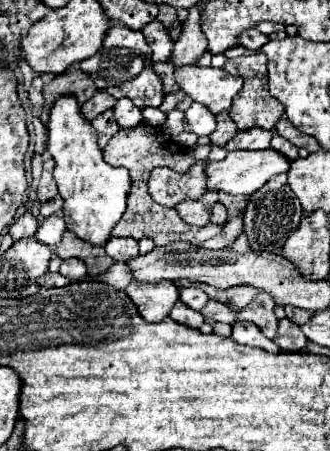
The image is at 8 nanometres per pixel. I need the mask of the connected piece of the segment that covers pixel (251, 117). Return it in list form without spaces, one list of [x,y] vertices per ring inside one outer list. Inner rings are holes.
[[[256,51],[252,55],[242,55],[242,57],[236,57],[232,61],[226,61],[224,69],[230,73],[230,75],[242,75],[244,79],[244,87],[240,89],[240,93],[236,95],[232,107],[230,107],[230,117],[234,119],[236,127],[242,131],[242,129],[250,129],[250,127],[262,127],[262,129],[272,129],[276,125],[276,121],[284,115],[284,105],[274,99],[268,91],[268,77],[266,77],[266,55]]]

